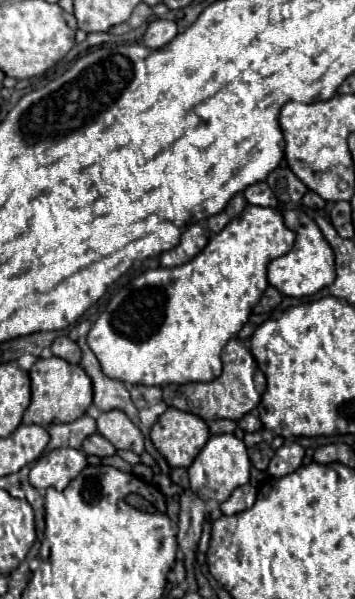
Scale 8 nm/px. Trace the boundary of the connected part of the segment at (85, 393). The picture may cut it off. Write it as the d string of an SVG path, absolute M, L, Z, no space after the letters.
M39 358L29 370L31 376L31 404L25 410L23 424L37 424L47 428L53 422L73 422L81 418L87 408L93 404L93 386L91 378L79 364L71 364L63 358Z

